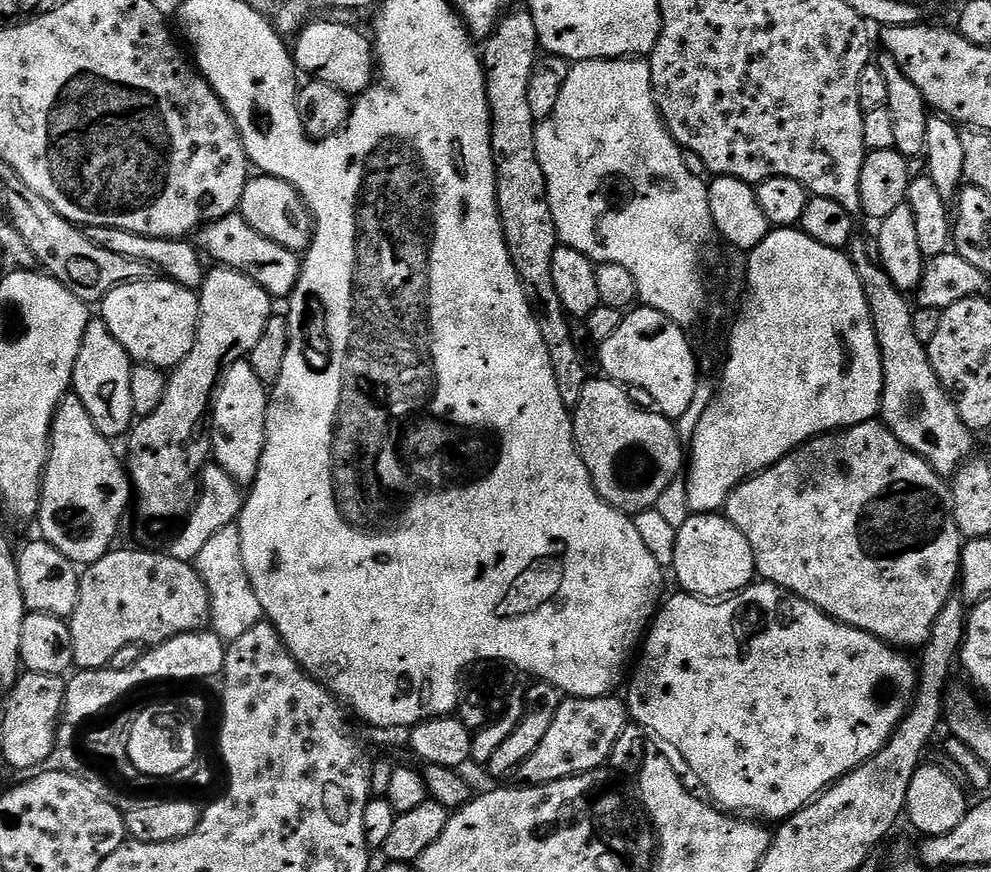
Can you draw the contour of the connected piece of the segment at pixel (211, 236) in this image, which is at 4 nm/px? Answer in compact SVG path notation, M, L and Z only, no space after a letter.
M239 214L223 216L217 220L211 220L209 224L201 224L195 229L195 236L195 247L209 261L212 259L213 265L233 268L246 274L254 282L258 282L258 286L262 286L262 290L266 290L269 296L287 298L296 289L296 283L300 277L301 257L286 246L278 246L278 242L258 234L258 230L251 228Z

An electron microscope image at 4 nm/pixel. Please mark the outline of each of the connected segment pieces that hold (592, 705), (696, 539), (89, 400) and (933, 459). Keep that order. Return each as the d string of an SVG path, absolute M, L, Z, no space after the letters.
M609 694L599 696L598 698L564 698L561 699L558 710L554 714L554 722L550 722L550 731L546 738L542 738L538 750L522 762L518 770L518 776L521 776L525 785L549 784L555 780L565 780L568 776L582 776L592 774L595 768L600 768L603 764L607 765L612 758L612 751L618 742L620 735L624 733L625 728L629 727L630 717L623 699L619 700L619 695Z
M723 514L689 515L686 524L676 530L674 562L670 572L676 575L687 595L709 602L743 592L757 575L750 542L746 542L742 533Z
M102 322L89 323L73 364L71 387L74 389L75 399L83 404L94 426L98 426L103 436L117 438L116 436L122 435L123 437L133 427L134 413L130 398L130 378L133 367L132 357L114 339L107 326Z
M883 274L865 275L863 281L864 297L872 312L872 326L876 329L884 367L879 419L902 446L918 454L941 476L951 477L966 459L964 440L974 436L973 429L962 422L951 395L932 369L925 341L920 341L912 329L913 305L904 301L907 300L905 293L894 287Z

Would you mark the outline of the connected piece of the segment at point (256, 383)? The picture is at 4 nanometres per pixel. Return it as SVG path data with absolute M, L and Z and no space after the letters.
M232 362L225 367L210 401L210 452L215 463L226 475L237 482L251 482L255 480L260 465L260 449L264 447L264 419L268 413L269 389L265 381L260 380L252 370L251 363Z

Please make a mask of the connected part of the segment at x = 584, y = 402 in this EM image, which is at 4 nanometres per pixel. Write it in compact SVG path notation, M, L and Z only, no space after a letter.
M599 378L583 385L580 396L574 401L571 409L572 438L576 442L576 450L583 460L586 470L592 479L596 492L612 508L625 514L644 512L647 508L655 508L664 491L671 489L677 482L676 475L681 475L686 464L686 452L680 449L681 441L673 421L655 411L643 412L632 405L625 389L614 380Z

